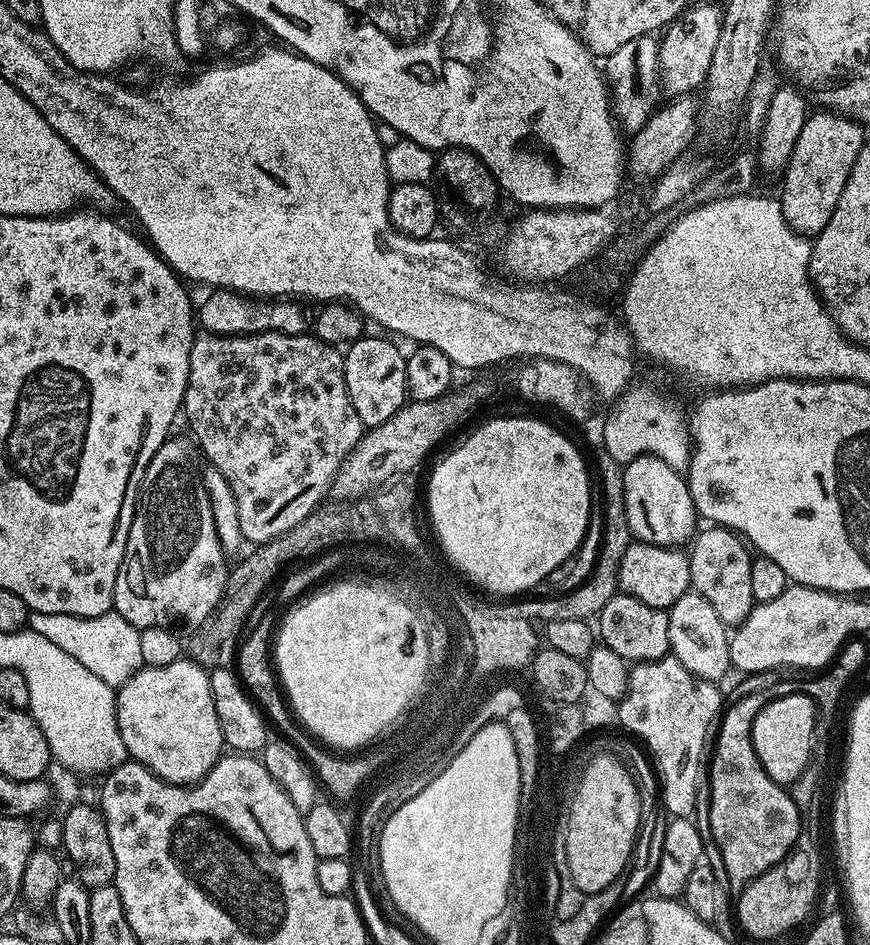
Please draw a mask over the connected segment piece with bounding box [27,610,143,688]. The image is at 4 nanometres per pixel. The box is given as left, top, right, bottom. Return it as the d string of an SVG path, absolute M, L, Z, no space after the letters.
M115 610L92 619L84 619L76 615L42 614L31 611L27 625L29 629L57 644L63 652L76 658L87 670L102 678L113 688L119 688L137 669L143 667L139 645L140 631Z

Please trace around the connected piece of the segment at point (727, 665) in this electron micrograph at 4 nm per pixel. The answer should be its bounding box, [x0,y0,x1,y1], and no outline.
[667,590,732,682]

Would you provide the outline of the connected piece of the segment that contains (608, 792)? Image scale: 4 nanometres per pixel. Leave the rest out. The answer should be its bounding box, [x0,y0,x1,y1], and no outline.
[566,754,640,896]

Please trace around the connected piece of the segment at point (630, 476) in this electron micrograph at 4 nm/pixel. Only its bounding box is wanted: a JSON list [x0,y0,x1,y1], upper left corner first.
[622,456,698,548]

